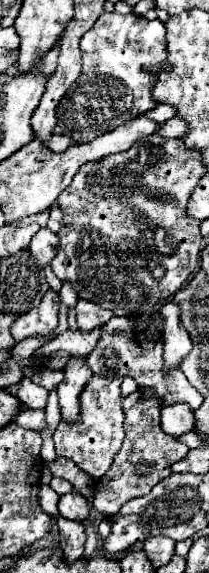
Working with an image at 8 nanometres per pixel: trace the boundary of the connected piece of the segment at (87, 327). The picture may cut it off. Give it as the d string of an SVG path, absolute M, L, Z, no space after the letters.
M78 300L78 304L76 304L76 320L78 320L78 330L80 332L92 332L94 328L108 322L112 316L114 314L110 310L104 310L94 302Z

